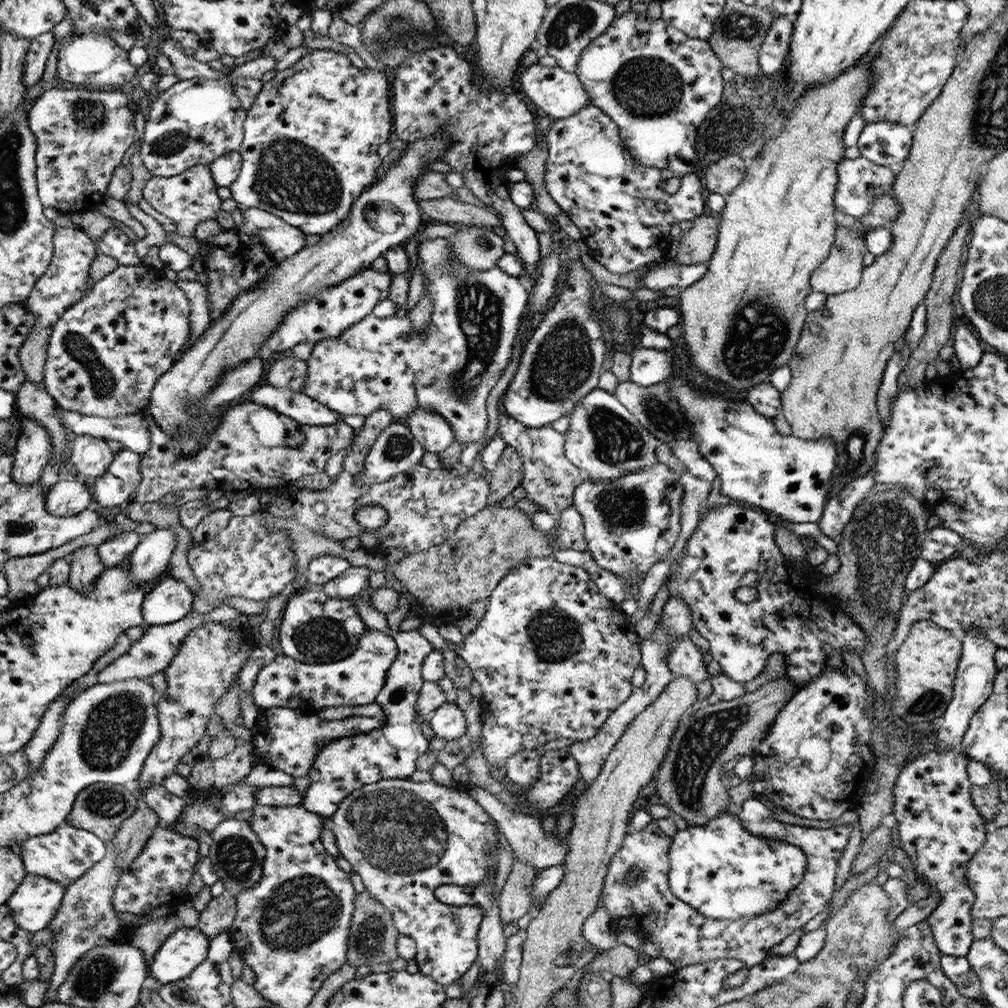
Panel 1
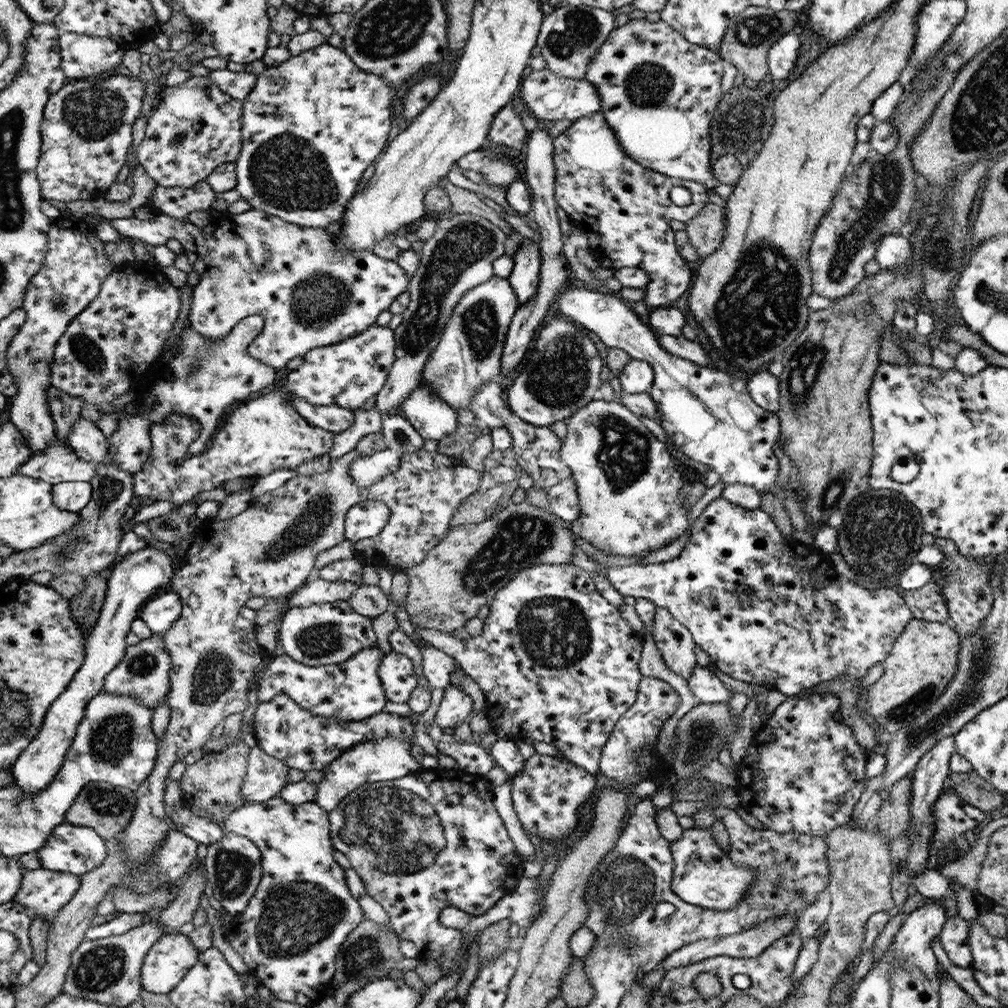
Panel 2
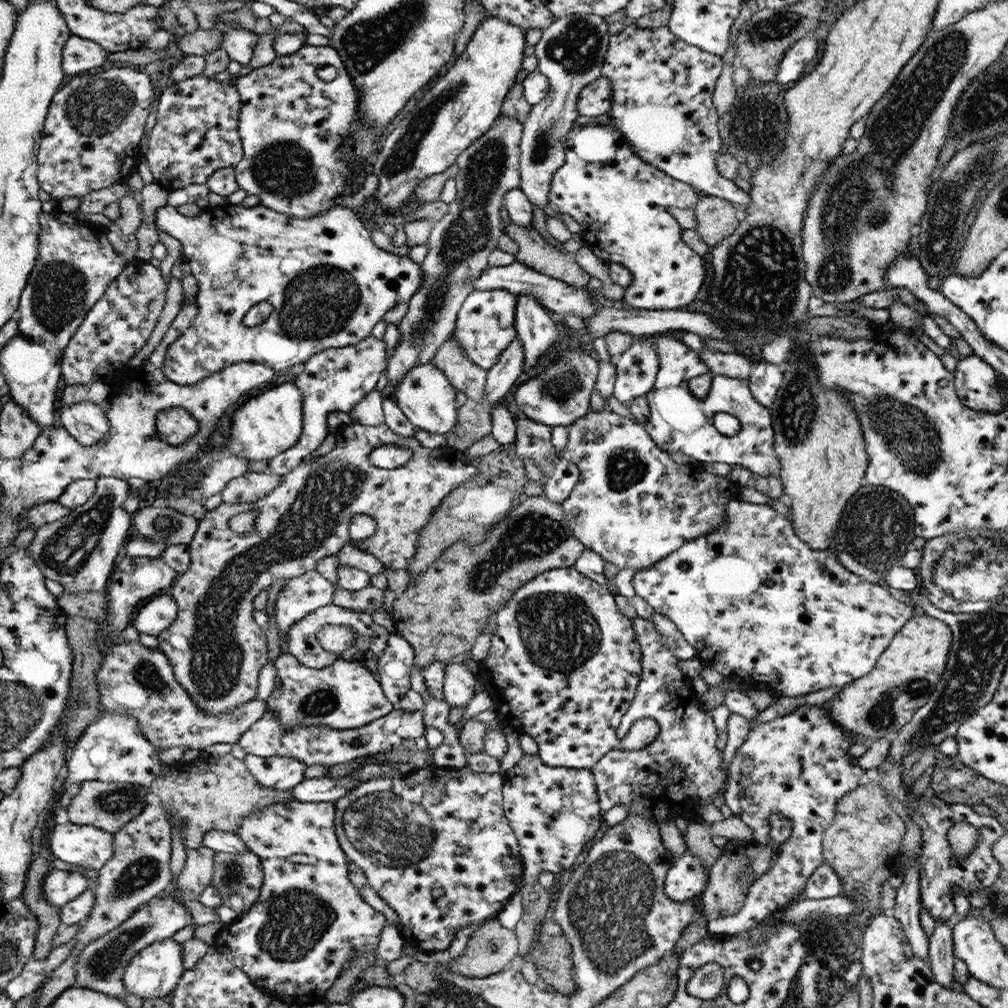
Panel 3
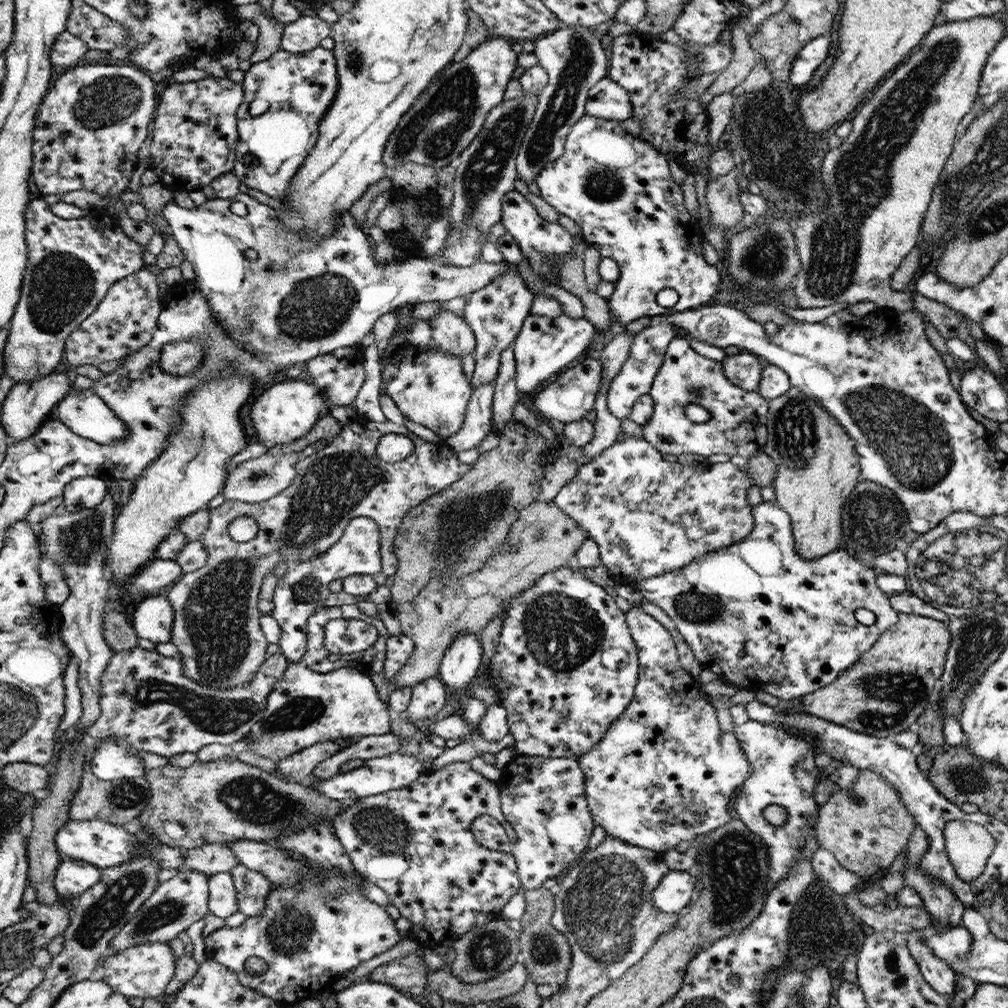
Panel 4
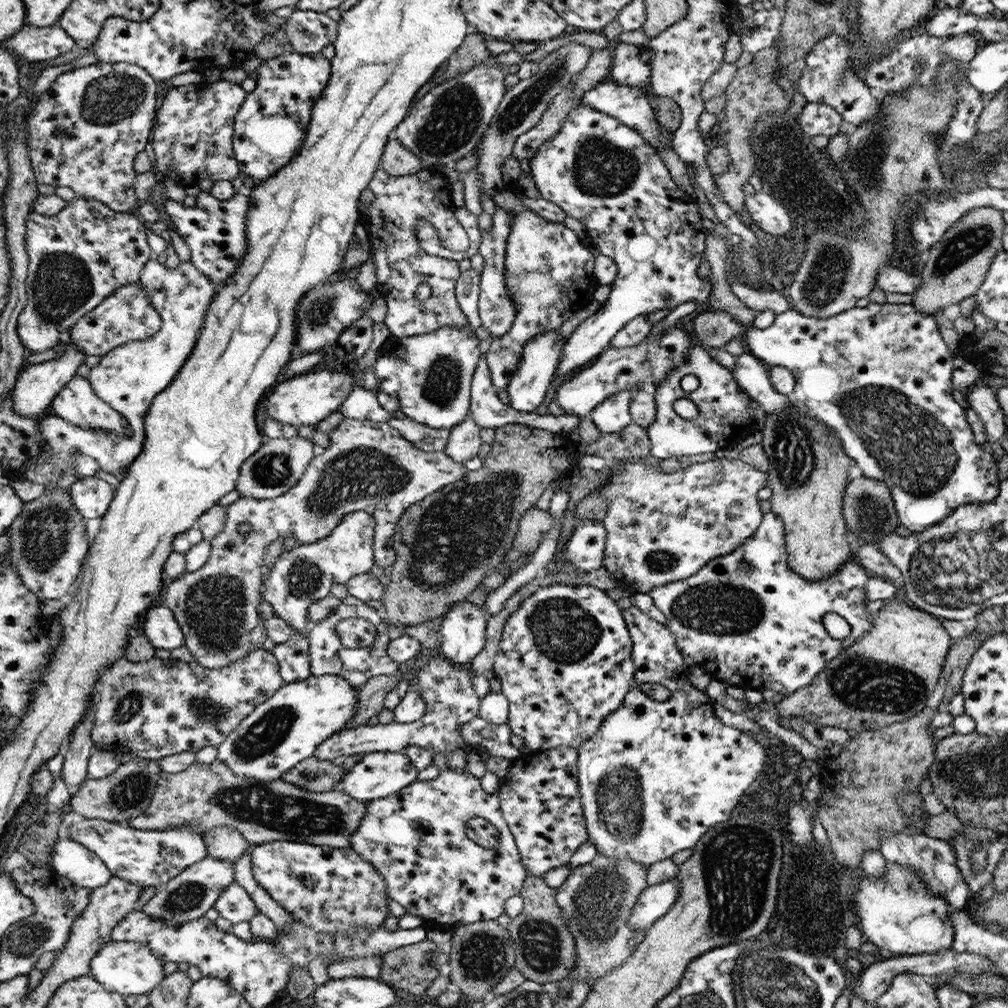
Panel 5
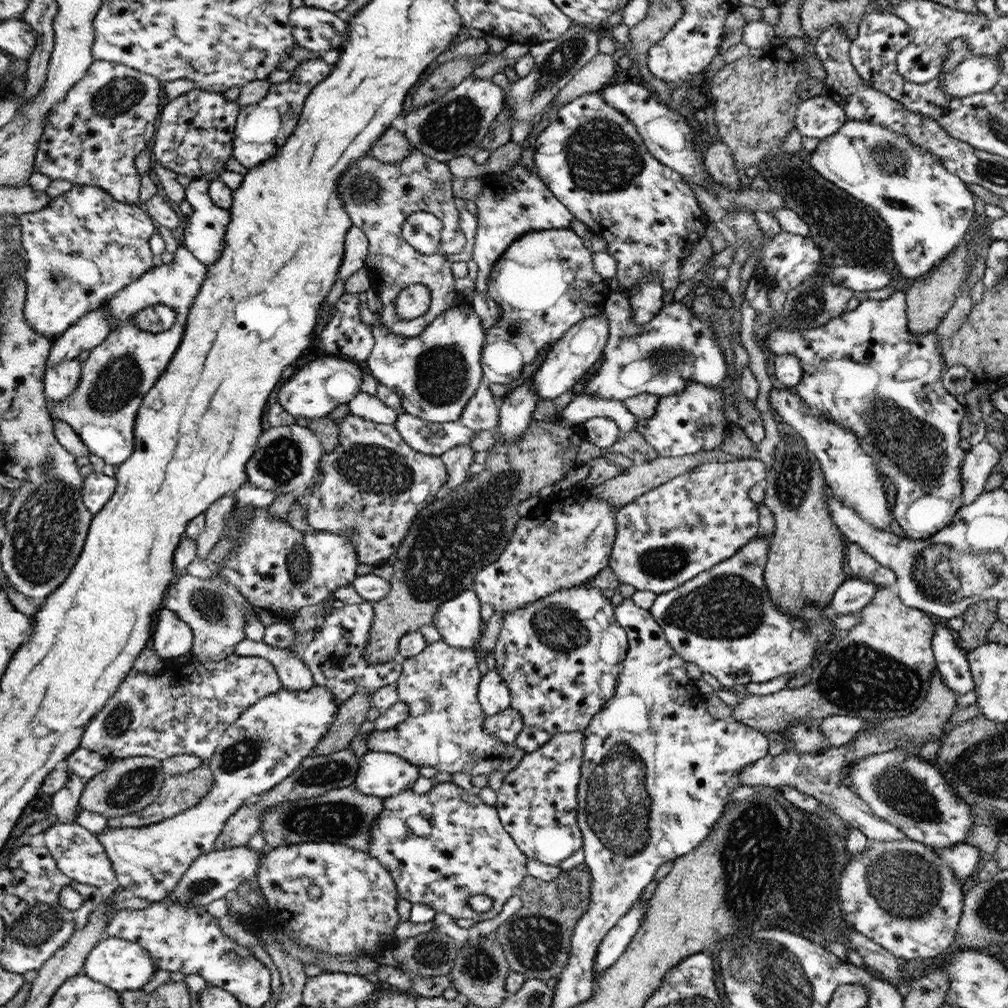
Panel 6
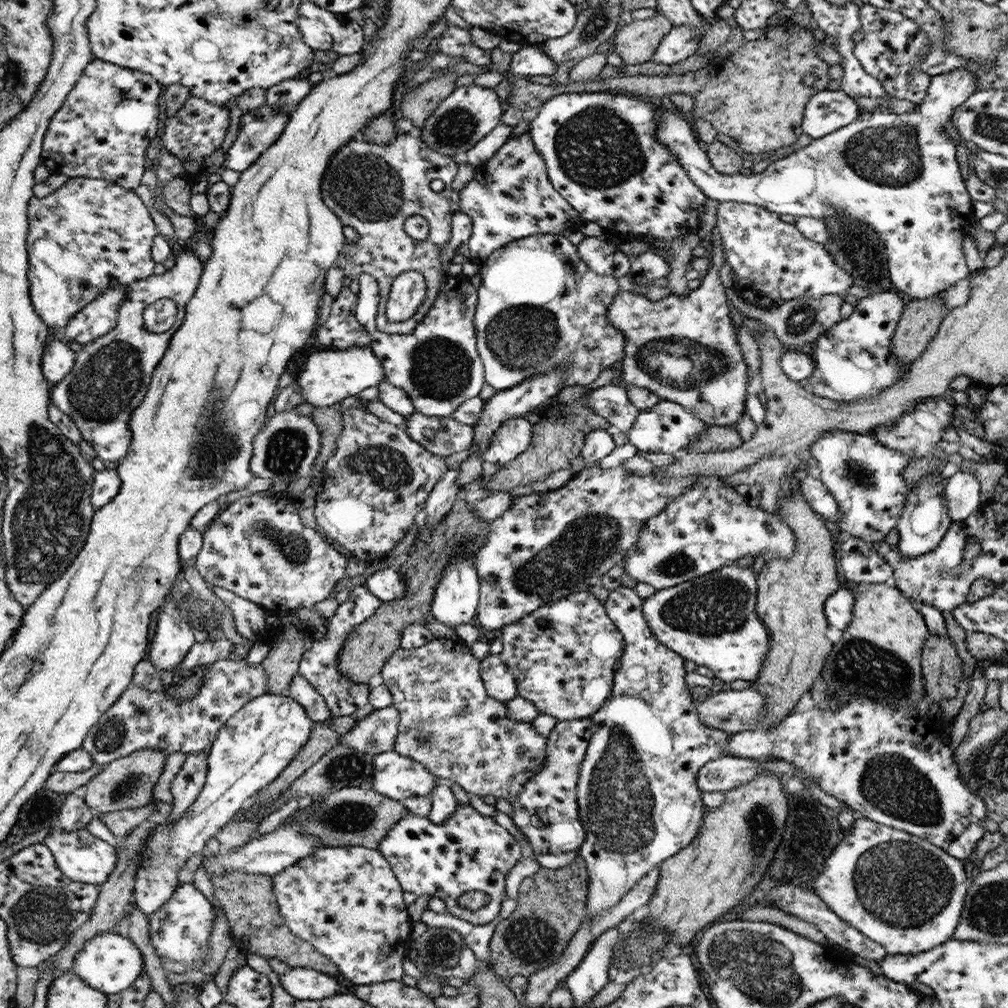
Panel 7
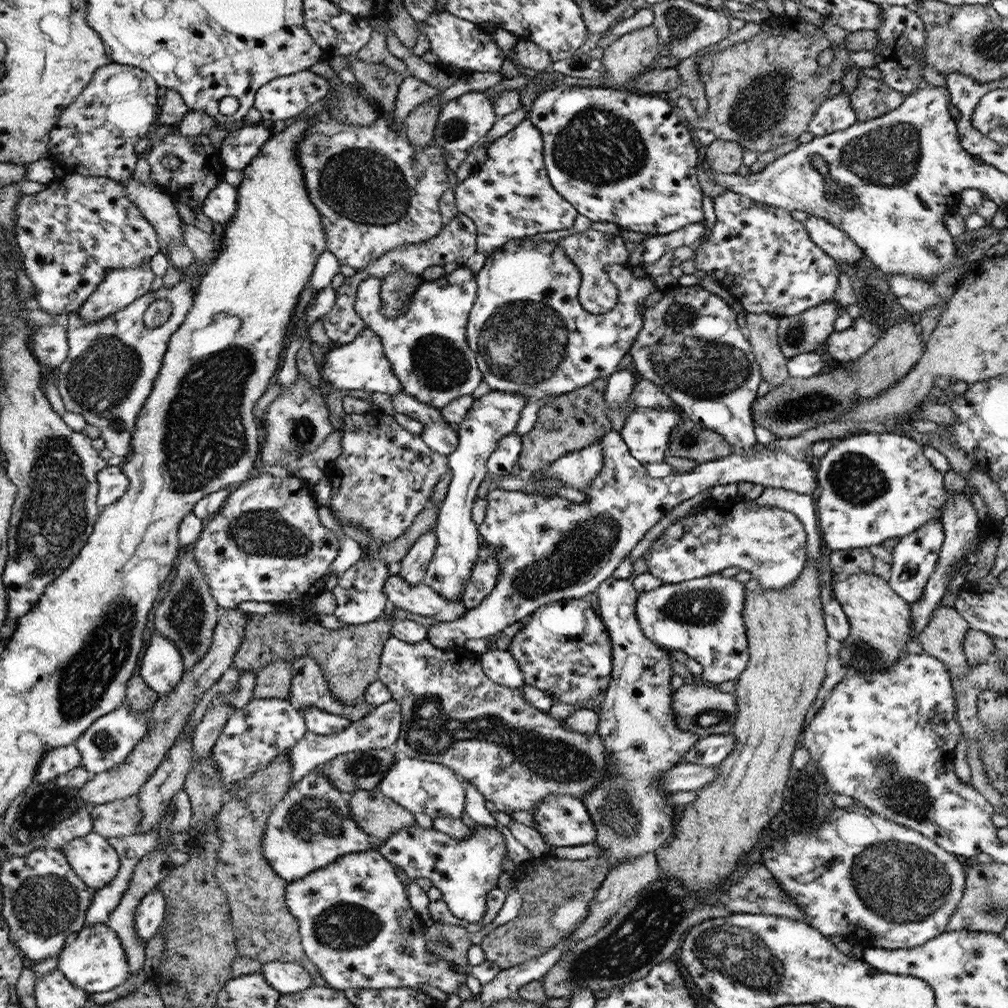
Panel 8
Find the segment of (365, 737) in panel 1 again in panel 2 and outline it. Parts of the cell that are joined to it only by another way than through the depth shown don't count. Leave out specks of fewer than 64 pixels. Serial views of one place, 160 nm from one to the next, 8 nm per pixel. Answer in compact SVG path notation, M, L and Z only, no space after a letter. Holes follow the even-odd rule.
M392 651L385 655L380 663L379 678L388 700L395 703L407 703L419 686L415 663L400 651ZM382 737L374 739L367 746L360 744L347 748L338 758L332 760L327 767L321 771L324 773L323 779L315 784L316 798L324 810L330 812L338 808L339 804L348 793L354 792L359 786L374 781L391 781L404 778L418 768L422 768L412 756L410 756L410 746L413 745L412 737ZM444 739L435 744L439 754L452 756L459 768L472 774L486 775L493 767L493 758L478 742L462 742Z

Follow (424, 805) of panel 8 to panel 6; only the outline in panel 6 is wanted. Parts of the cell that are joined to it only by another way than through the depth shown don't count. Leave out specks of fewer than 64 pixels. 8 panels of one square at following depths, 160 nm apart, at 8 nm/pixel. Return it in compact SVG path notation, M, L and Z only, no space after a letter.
M368 751L361 759L354 788L360 793L387 799L412 786L422 775L416 764L397 754Z

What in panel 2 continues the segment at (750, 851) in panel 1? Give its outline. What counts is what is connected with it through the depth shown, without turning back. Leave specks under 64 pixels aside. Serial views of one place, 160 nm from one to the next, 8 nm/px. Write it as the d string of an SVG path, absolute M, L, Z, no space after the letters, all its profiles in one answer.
M693 826L684 829L681 837L671 843L671 854L675 859L672 890L684 899L684 902L694 906L712 910L734 909L755 882L755 870L739 867L731 859L731 855L714 841L710 828L699 829Z

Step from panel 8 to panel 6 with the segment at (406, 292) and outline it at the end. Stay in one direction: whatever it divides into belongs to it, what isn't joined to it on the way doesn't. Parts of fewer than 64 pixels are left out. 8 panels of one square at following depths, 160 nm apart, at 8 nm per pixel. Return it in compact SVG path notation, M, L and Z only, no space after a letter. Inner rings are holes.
M411 147L411 153L402 161L396 164L386 164L374 158L370 153L363 156L355 165L343 172L339 180L340 199L343 200L344 210L351 215L352 222L364 231L369 240L369 251L364 267L373 283L377 293L383 302L383 311L378 316L380 322L396 334L406 338L419 337L424 329L434 322L439 316L446 313L449 306L453 305L457 293L455 290L455 279L452 276L452 261L448 258L451 254L460 252L467 244L467 237L463 233L462 224L458 224L458 208L454 206L454 194L452 194L452 172L447 163L426 155L423 151ZM430 212L442 222L441 243L439 252L436 254L420 254L415 247L403 237L402 226L412 213ZM409 284L424 284L430 289L431 305L429 311L415 319L398 319L394 309L394 301L400 290Z

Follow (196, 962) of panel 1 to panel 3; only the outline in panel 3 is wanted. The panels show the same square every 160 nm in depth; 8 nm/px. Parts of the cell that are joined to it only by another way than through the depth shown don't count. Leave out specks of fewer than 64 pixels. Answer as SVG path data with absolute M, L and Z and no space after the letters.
M170 937L148 945L131 958L131 964L123 976L124 986L127 987L128 994L135 994L143 999L158 997L168 999L178 988L184 972L186 967L183 965L183 945Z

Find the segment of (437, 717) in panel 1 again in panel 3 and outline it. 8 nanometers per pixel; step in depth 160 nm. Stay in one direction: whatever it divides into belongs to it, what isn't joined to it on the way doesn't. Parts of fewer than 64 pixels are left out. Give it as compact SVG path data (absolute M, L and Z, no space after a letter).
M461 658L447 663L444 671L443 700L451 707L467 706L481 684L478 674L471 674Z

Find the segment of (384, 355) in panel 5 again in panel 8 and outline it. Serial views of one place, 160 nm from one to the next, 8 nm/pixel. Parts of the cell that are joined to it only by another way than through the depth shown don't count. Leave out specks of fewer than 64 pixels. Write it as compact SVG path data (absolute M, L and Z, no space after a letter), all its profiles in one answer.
M465 265L445 273L435 280L424 280L407 300L407 306L401 308L397 316L384 314L379 297L379 281L376 278L365 278L358 287L355 296L355 311L357 316L370 326L371 330L380 336L383 351L391 362L394 373L402 382L403 391L420 402L444 408L458 397L472 394L483 381L482 373L477 365L476 353L466 342L466 331L469 312L477 297L477 278Z

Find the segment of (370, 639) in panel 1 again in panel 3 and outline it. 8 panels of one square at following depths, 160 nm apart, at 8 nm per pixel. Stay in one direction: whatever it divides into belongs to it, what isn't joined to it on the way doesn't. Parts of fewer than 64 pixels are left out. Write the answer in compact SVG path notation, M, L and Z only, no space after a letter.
M284 650L275 660L275 667L280 688L275 688L266 702L286 729L302 725L355 729L370 725L395 709L395 704L383 693L382 684L364 663L340 659L328 668L316 670Z

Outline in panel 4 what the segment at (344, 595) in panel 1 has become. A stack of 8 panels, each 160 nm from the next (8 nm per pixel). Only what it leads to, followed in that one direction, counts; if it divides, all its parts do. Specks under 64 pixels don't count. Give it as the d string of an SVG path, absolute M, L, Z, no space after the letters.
M364 516L353 518L331 550L312 558L310 561L292 565L275 587L274 610L270 615L278 621L281 628L279 638L280 652L290 663L300 663L307 652L308 622L318 608L327 601L328 582L346 579L354 574L378 574L383 571L382 550L378 550L378 523L373 518Z

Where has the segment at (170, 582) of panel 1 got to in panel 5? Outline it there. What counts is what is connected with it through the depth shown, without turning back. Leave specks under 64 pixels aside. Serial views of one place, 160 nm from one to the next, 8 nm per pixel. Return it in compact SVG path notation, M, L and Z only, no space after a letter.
M165 605L148 610L140 624L140 630L155 648L172 651L185 645L183 629L174 612Z

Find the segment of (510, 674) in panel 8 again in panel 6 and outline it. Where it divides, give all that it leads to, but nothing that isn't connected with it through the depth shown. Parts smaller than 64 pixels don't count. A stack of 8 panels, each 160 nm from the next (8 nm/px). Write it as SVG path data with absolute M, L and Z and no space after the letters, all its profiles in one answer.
M496 668L492 671L488 670L483 682L480 682L478 699L488 717L494 716L511 706L511 690L506 687L506 683L502 681Z

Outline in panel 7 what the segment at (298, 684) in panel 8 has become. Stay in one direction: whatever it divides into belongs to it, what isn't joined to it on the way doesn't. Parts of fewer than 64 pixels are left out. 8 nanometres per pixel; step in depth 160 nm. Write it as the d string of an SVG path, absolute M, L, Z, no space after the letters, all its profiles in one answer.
M364 584L354 587L353 590L350 589L348 601L340 603L334 616L329 618L325 626L327 628L326 636L317 639L314 645L309 645L299 662L300 676L306 678L306 682L312 684L312 687L324 697L331 714L336 717L354 714L356 710L360 710L362 706L369 703L370 684L352 684L347 676L340 674L338 670L339 654L347 641L347 636L355 631L356 626L374 617L382 605L383 600L372 594Z

